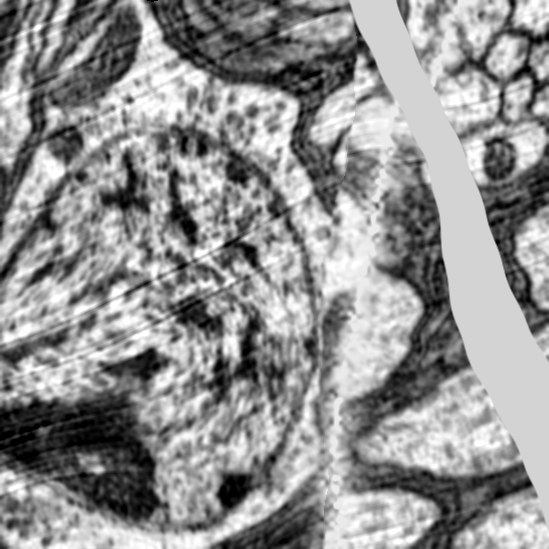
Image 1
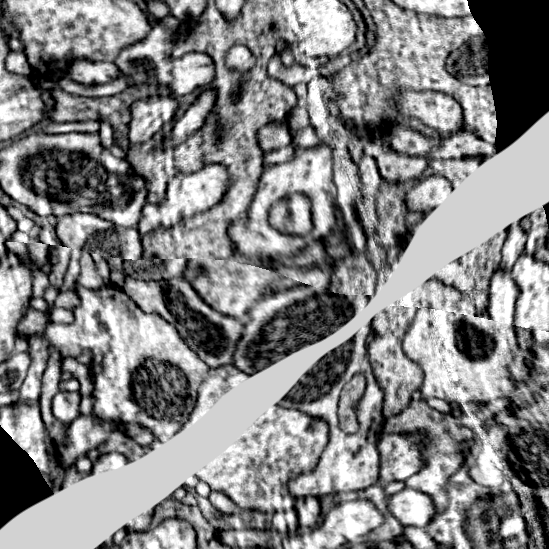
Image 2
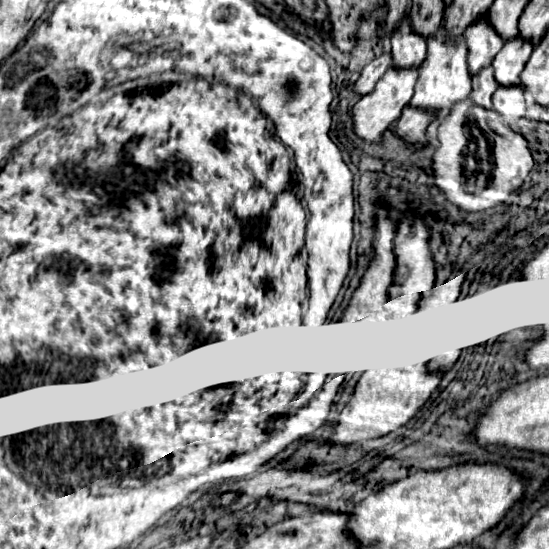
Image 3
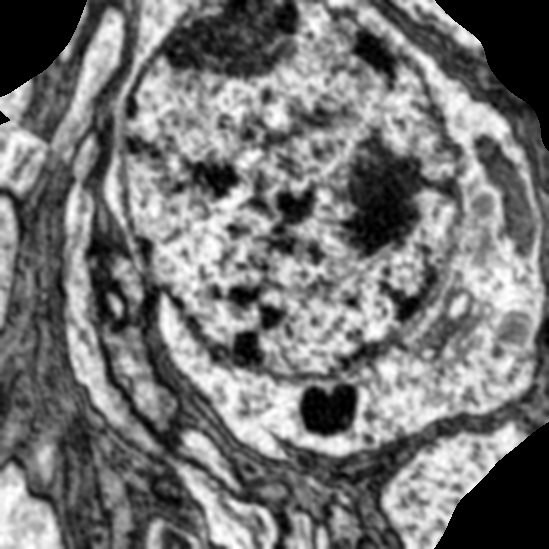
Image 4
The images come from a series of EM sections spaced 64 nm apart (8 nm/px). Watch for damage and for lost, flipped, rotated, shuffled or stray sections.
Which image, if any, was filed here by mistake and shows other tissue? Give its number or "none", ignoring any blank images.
2

